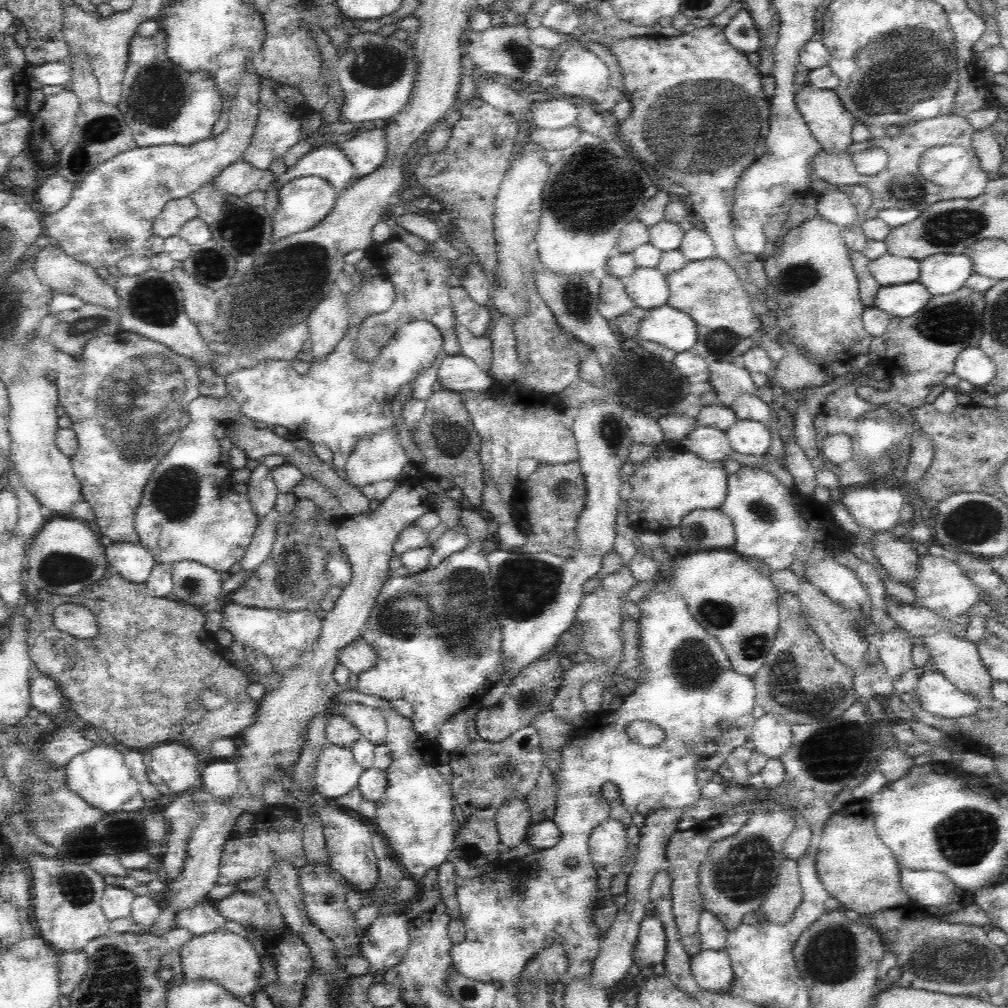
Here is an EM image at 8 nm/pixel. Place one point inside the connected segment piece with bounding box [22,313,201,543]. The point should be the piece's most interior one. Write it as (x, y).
(122, 385)

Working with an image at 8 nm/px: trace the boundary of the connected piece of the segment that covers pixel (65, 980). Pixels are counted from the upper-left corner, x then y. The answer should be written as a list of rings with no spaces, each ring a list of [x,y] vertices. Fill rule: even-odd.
[[[83,950],[68,952],[59,956],[58,967],[61,995],[69,998],[84,980],[84,974],[88,970],[88,957]]]

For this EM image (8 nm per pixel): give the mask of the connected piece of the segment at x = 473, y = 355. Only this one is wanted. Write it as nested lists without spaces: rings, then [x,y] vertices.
[[[456,323],[456,335],[460,341],[460,354],[471,358],[480,370],[488,372],[492,366],[492,343],[487,335],[473,335],[465,326]]]

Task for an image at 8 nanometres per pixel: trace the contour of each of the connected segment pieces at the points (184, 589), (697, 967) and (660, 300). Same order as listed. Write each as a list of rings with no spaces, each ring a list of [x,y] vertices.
[[[181,560],[172,563],[173,596],[177,601],[199,606],[202,610],[216,610],[222,604],[218,598],[226,598],[222,592],[220,573],[198,561]]]
[[[704,950],[691,958],[691,974],[704,991],[721,994],[731,990],[734,970],[725,950]]]
[[[638,268],[626,279],[625,291],[641,309],[650,310],[667,304],[669,286],[665,274],[657,268]]]

